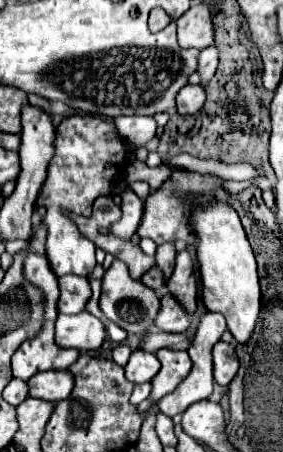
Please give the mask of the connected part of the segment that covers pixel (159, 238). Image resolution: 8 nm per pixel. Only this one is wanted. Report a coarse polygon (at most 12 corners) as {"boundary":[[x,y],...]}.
{"boundary":[[179,170],[143,202],[139,238],[195,244],[187,196],[211,200],[219,178]]}

